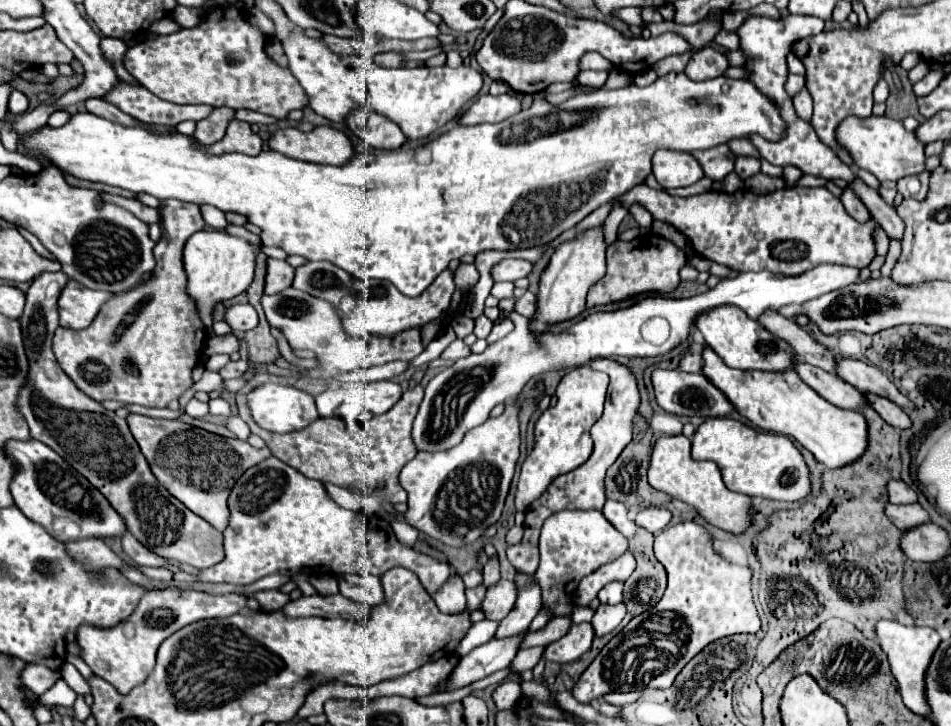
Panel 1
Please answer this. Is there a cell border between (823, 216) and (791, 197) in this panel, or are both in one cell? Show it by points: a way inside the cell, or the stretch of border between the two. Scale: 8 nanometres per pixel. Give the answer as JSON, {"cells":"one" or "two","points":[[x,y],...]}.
{"cells":"one","points":[[813,216],[800,224]]}

